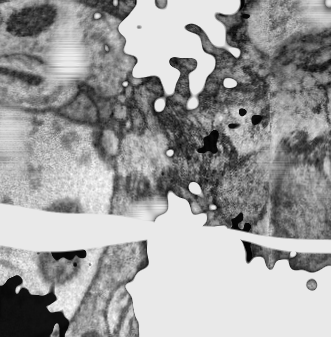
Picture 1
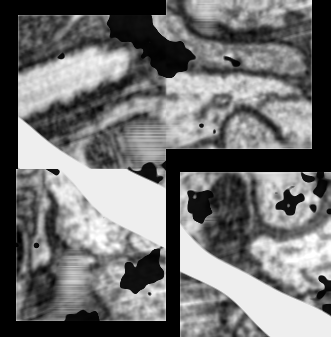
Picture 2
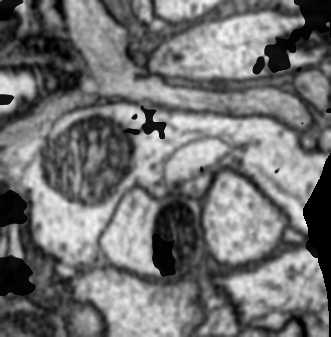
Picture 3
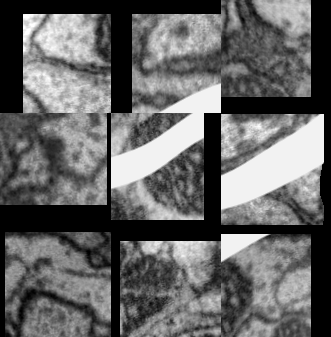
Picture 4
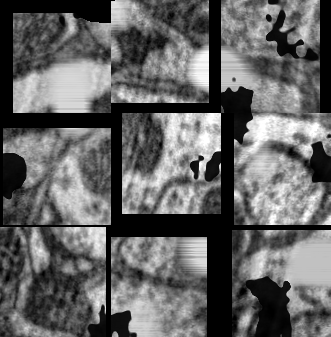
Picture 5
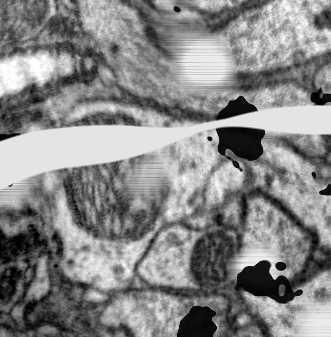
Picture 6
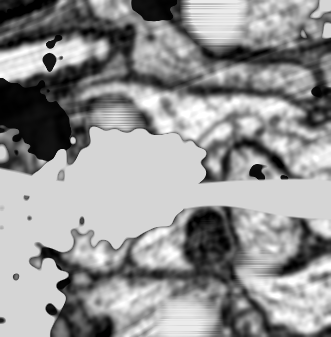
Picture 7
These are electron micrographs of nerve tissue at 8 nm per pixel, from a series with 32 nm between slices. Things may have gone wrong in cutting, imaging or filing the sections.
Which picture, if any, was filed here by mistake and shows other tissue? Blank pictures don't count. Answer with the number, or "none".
1

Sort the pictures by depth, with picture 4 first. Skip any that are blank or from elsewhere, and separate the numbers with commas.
4, 3, 6, 7, 2, 5

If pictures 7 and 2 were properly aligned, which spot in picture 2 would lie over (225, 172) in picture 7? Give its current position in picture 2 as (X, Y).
(225, 136)

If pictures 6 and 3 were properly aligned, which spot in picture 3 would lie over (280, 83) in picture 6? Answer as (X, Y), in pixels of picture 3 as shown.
(258, 89)

